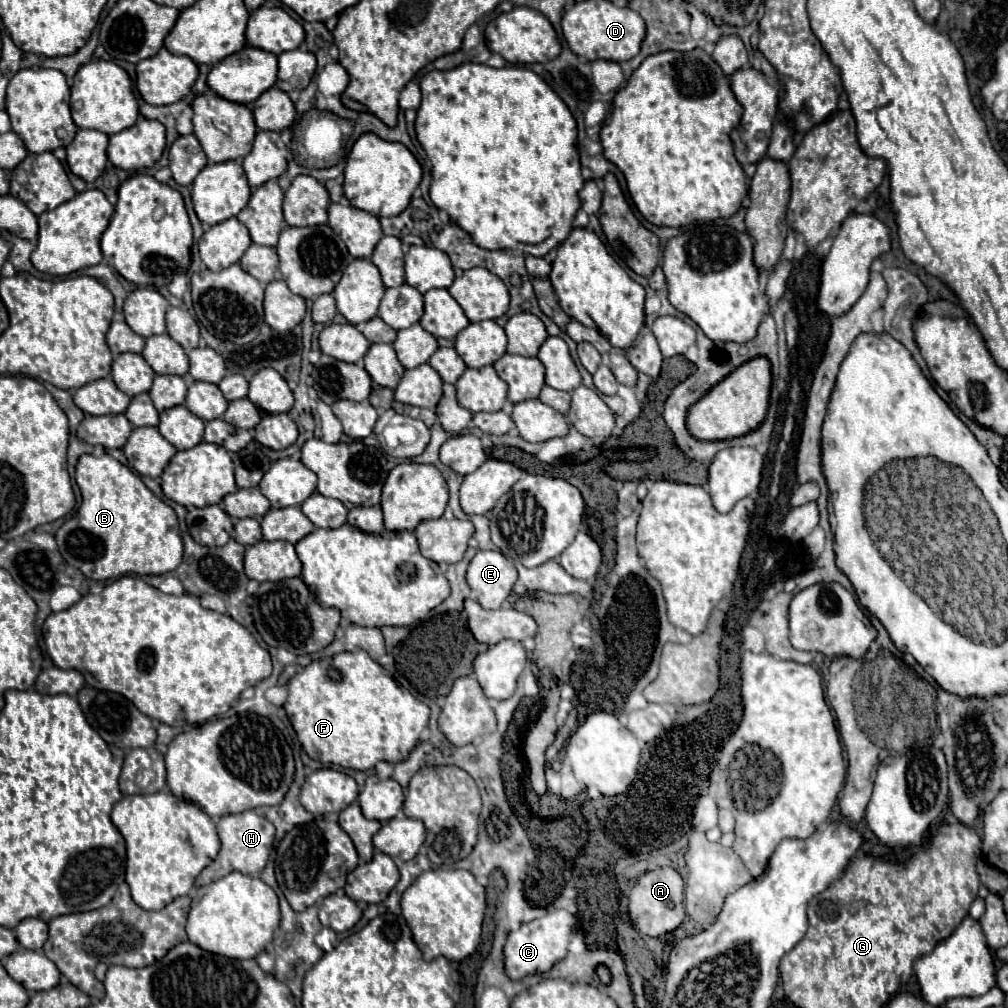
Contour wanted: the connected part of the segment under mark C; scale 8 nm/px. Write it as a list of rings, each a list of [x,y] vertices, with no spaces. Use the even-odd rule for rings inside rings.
[[[563,909],[547,913],[543,919],[535,919],[531,923],[521,925],[521,929],[509,933],[507,943],[503,947],[505,957],[505,973],[511,981],[519,981],[525,975],[535,975],[549,971],[557,961],[561,961],[567,955],[567,945],[573,933],[575,917]]]

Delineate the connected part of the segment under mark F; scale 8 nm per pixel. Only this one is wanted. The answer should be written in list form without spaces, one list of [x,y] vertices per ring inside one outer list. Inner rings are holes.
[[[361,649],[315,659],[297,671],[287,683],[287,701],[283,703],[283,709],[287,711],[303,751],[311,759],[357,771],[367,771],[375,767],[377,761],[399,763],[407,759],[429,721],[429,707],[417,701],[407,689],[401,689],[393,677]]]

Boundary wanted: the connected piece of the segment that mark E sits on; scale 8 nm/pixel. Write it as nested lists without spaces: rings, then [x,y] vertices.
[[[477,551],[465,577],[481,607],[499,609],[517,581],[517,569],[499,551]]]

